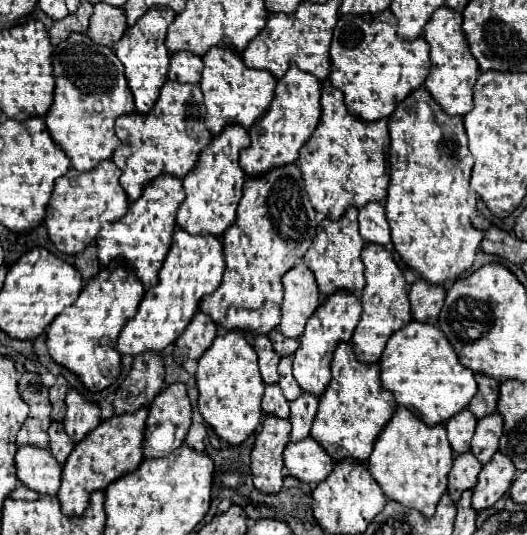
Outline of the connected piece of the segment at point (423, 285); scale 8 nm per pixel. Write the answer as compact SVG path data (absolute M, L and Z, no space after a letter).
M421 277L411 285L409 301L413 319L423 323L437 323L439 311L443 307L447 289L443 285L429 285L429 281L421 281Z

